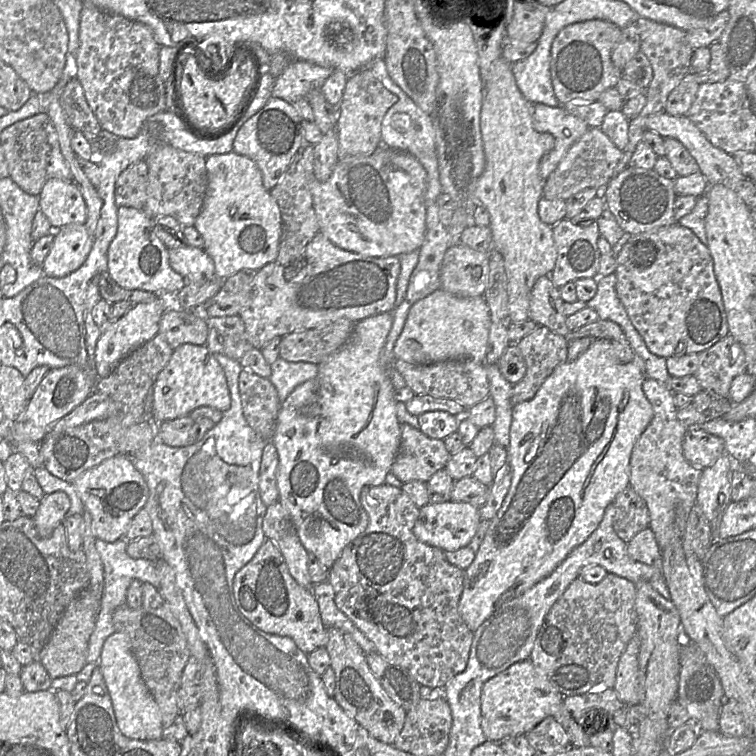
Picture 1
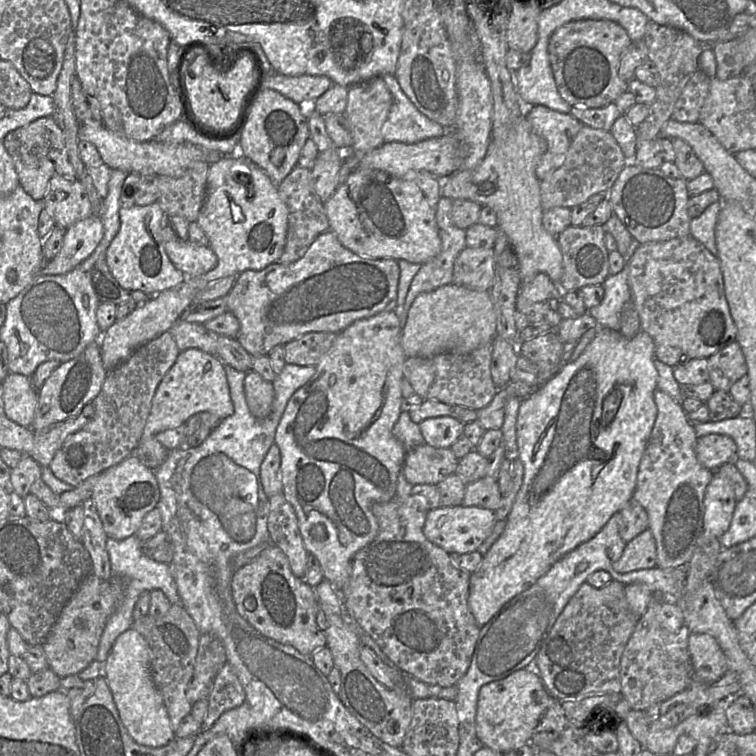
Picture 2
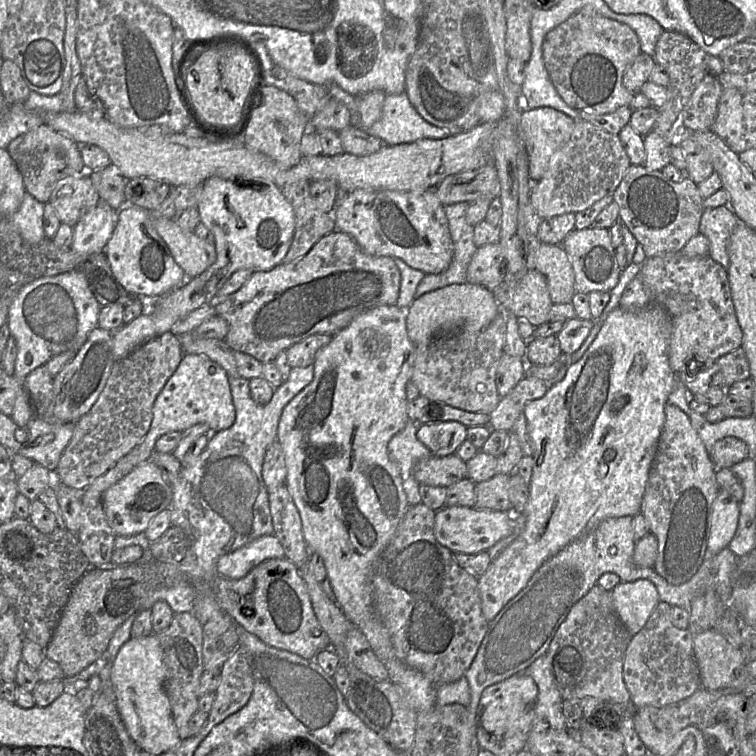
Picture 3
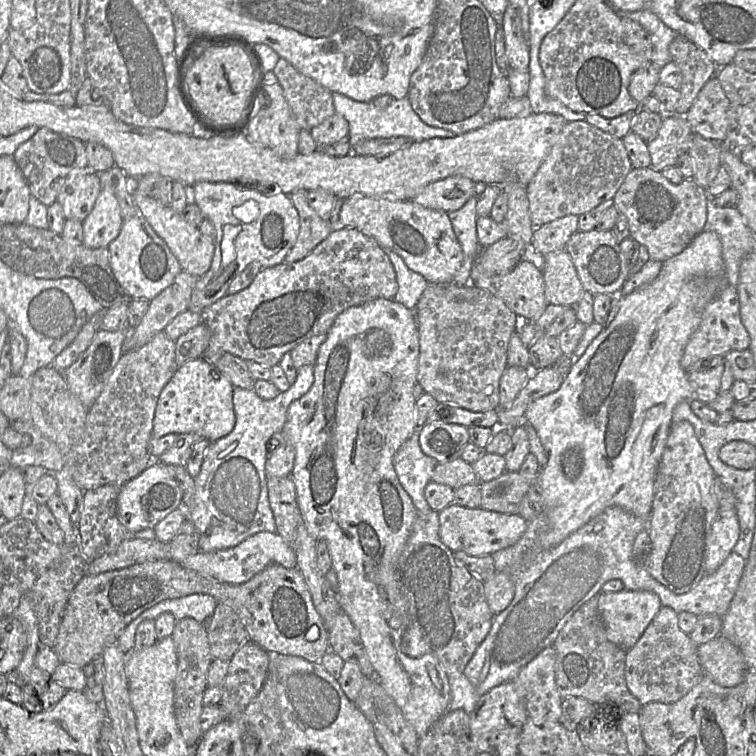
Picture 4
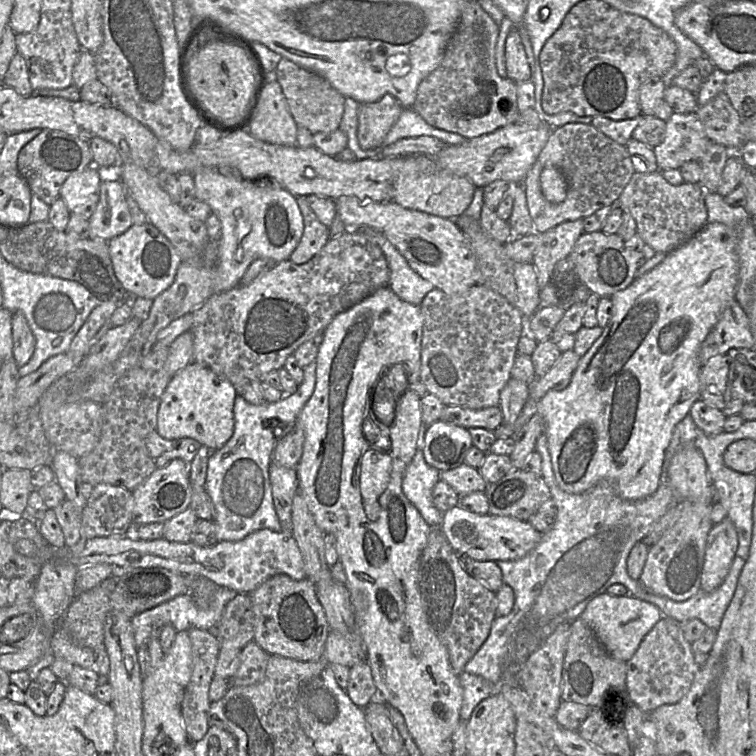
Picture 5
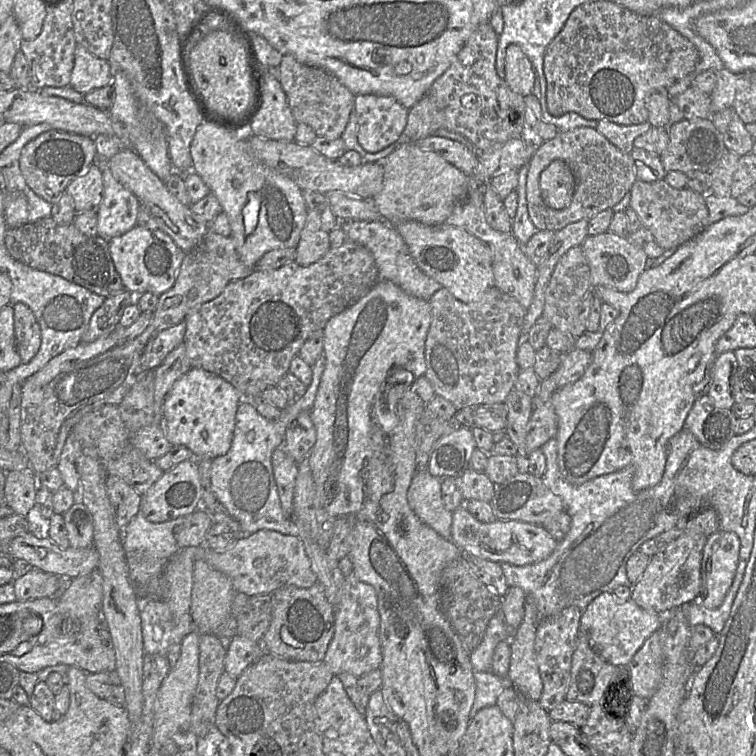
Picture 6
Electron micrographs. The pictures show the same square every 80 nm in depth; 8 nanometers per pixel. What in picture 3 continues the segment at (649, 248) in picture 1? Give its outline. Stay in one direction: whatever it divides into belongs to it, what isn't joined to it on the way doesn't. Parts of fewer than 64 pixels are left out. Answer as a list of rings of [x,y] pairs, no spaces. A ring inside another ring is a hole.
[[[680,251],[646,258],[639,273],[650,300],[662,305],[671,317],[673,331],[668,357],[676,374],[708,369],[718,358],[742,347],[743,332],[736,316],[727,271],[709,255],[686,257]]]

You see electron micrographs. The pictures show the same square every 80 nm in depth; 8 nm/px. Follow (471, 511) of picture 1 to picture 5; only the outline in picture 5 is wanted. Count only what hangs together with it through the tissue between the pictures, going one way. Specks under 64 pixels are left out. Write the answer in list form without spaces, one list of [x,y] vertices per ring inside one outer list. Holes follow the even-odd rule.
[[[455,506],[443,513],[441,530],[452,548],[460,555],[477,561],[518,560],[540,542],[542,534],[527,521],[507,516],[480,515]]]

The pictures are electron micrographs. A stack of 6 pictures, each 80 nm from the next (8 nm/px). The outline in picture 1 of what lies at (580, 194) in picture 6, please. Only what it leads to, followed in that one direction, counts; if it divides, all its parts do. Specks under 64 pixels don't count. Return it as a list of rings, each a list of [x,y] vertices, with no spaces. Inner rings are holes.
[[[589,128],[569,149],[558,167],[545,180],[543,197],[548,200],[566,201],[576,193],[588,188],[606,188],[614,175],[622,151],[599,128]]]

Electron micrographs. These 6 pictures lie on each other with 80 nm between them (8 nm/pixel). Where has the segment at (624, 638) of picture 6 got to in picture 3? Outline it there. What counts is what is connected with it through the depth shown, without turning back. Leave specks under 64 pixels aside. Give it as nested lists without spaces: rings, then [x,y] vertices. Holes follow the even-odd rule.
[[[646,579],[620,582],[612,591],[614,609],[630,635],[637,634],[660,602],[654,584]]]

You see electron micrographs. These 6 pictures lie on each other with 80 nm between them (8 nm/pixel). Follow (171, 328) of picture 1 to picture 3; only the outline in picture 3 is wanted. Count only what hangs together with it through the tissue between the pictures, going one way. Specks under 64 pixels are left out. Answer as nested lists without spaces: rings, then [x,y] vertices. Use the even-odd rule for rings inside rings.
[[[191,332],[177,336],[183,353],[199,354],[208,357],[221,366],[228,377],[240,377],[236,361],[231,350],[220,339],[194,339]]]

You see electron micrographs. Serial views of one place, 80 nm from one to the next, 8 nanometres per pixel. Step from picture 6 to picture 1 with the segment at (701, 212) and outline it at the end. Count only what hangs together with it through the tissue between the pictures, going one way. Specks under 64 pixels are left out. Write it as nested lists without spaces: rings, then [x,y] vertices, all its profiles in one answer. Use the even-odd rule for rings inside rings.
[[[626,167],[613,177],[606,187],[606,208],[614,215],[618,225],[629,234],[656,231],[677,222],[674,202],[677,194],[674,181],[659,175],[652,169]]]

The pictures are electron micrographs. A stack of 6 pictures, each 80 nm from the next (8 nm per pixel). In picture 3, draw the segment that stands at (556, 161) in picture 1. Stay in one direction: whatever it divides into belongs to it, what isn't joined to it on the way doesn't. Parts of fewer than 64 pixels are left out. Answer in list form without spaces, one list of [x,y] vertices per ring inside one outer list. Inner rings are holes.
[[[551,107],[523,111],[519,137],[527,154],[532,183],[542,178],[553,154],[570,139],[575,123],[574,119]]]

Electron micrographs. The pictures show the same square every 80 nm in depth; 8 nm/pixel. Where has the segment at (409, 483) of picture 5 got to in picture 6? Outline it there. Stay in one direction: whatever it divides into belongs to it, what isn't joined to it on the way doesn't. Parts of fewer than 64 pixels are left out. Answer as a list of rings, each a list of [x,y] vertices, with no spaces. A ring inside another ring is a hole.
[[[427,468],[417,469],[407,491],[407,501],[423,523],[452,541],[452,512],[443,503],[441,479],[432,476]]]

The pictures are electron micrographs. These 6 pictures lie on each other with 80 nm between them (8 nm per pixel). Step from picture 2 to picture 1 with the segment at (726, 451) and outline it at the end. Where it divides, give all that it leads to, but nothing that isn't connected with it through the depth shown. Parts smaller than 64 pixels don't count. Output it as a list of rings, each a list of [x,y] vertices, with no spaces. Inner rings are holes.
[[[699,427],[688,428],[682,451],[687,462],[699,470],[712,466],[726,453],[723,439]]]

